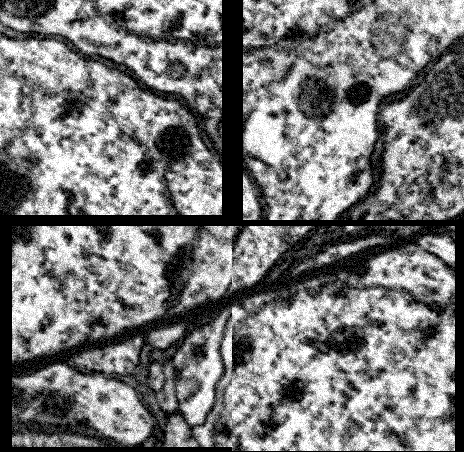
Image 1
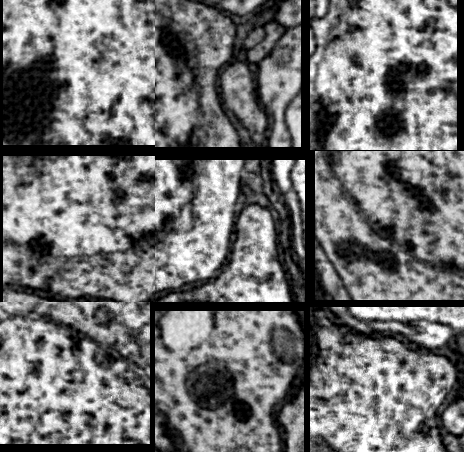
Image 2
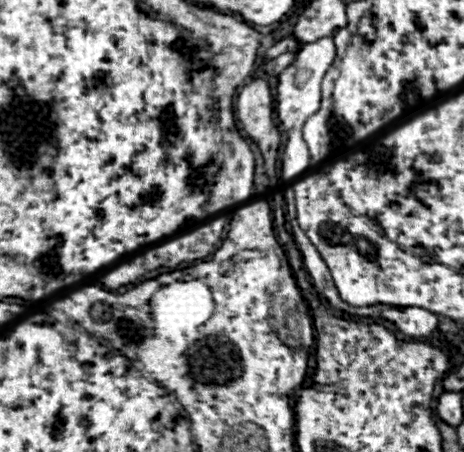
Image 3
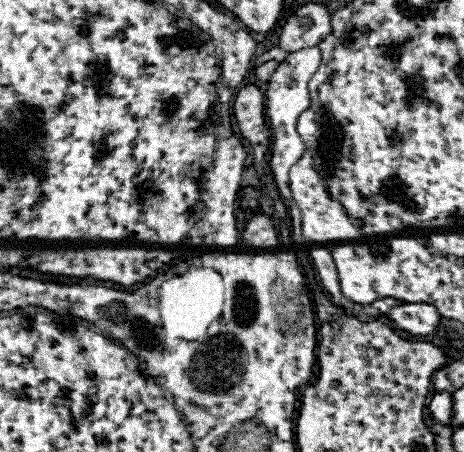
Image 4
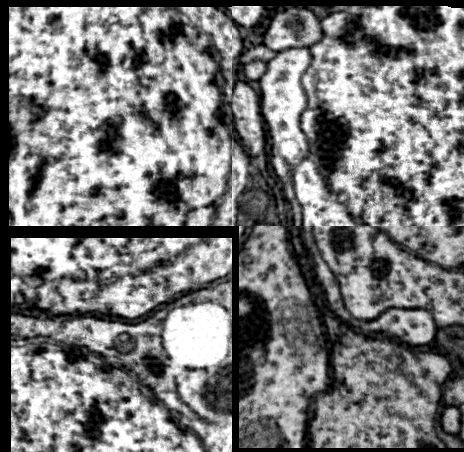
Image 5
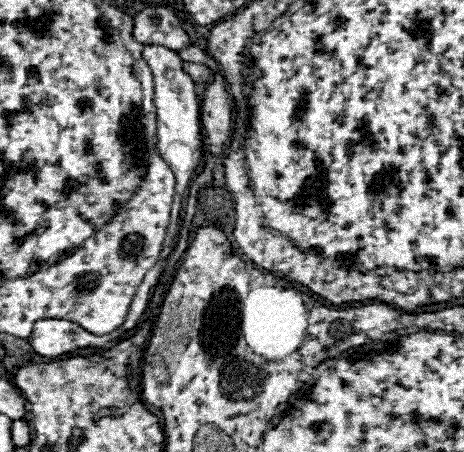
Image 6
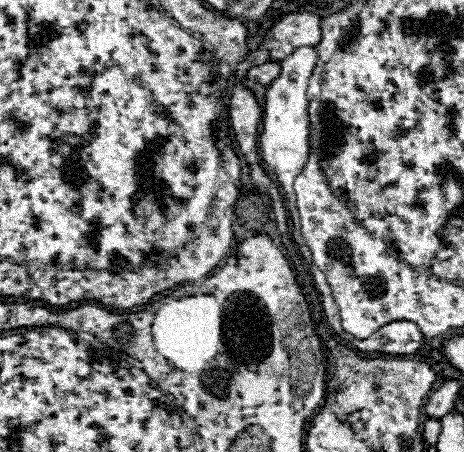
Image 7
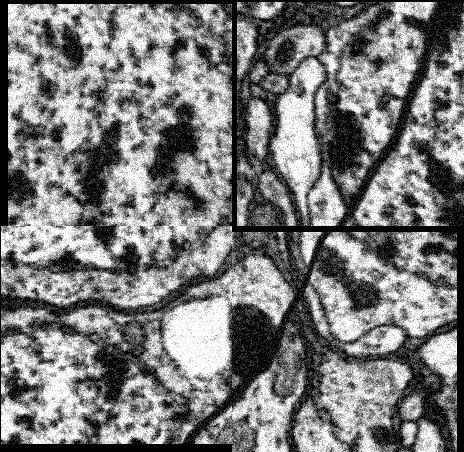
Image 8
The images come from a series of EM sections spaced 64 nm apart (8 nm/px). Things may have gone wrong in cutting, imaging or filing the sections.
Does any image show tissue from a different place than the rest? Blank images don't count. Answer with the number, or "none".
none

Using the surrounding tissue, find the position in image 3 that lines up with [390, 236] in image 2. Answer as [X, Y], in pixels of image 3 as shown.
[370, 220]

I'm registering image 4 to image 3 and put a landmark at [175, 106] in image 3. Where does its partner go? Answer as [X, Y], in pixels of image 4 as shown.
[178, 99]

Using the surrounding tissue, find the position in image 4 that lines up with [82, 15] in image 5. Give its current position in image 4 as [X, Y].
[76, 20]

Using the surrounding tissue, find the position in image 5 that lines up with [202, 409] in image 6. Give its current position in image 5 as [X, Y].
[271, 400]

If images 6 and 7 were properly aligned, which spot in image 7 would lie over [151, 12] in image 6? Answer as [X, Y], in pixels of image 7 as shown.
[308, 10]

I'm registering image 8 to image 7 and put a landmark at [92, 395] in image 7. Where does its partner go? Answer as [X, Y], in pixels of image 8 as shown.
[94, 394]

